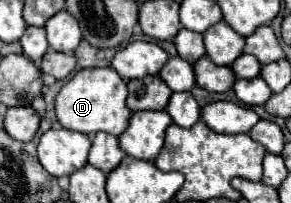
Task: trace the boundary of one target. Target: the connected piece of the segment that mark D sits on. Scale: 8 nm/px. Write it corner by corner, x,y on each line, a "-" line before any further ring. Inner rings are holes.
113,67
99,69
81,69
75,77
63,85
57,95
57,119
65,129
81,131
85,135
95,135
97,131
105,131
111,135
121,135
131,119
131,111
127,107
127,85
119,77

